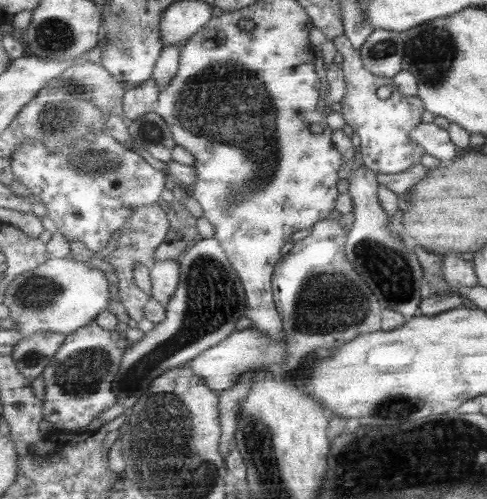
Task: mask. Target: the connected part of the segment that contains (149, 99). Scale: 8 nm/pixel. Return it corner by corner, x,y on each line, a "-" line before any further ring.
154,77
142,83
140,87
130,90
125,98
126,120
129,125
132,125
134,120
153,112
160,99
161,88
159,81

